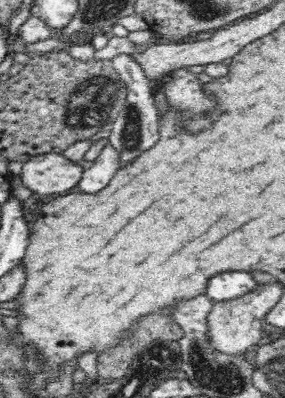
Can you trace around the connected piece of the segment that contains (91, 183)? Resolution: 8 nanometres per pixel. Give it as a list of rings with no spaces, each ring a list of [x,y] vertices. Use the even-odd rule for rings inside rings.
[[[107,143],[94,161],[85,165],[77,189],[84,193],[96,193],[108,185],[108,181],[120,169],[120,152]]]

